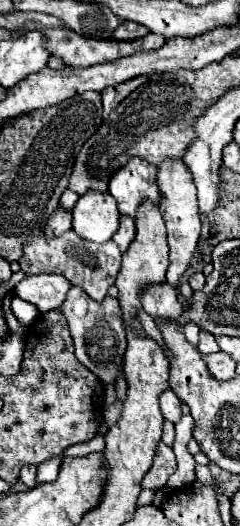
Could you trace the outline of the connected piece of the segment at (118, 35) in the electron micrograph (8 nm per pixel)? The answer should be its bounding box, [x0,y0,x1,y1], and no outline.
[112,21,150,41]

